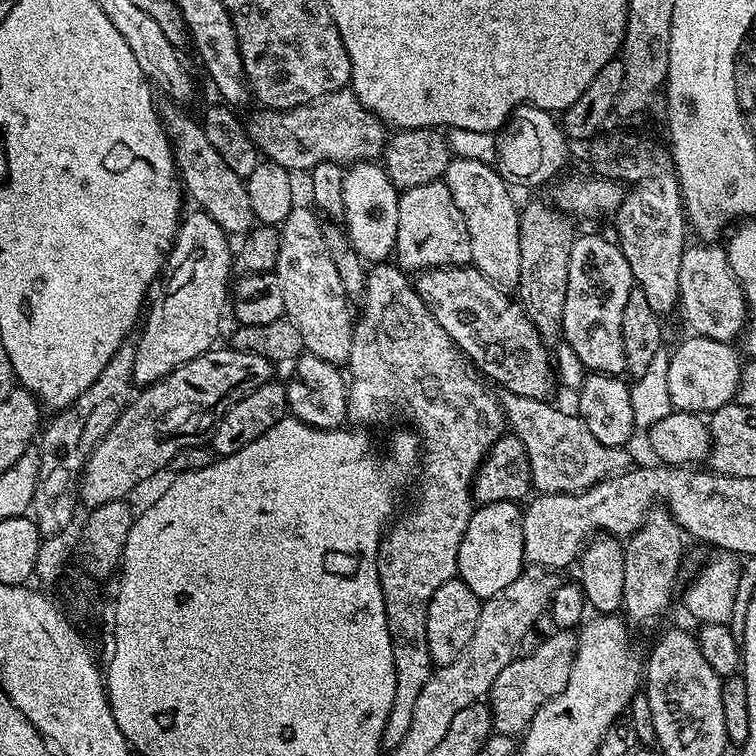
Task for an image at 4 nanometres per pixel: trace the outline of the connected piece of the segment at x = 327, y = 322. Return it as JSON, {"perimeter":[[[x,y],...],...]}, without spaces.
{"perimeter":[[[293,206],[284,221],[278,225],[280,245],[278,246],[278,262],[275,274],[282,285],[284,299],[284,316],[302,334],[304,352],[309,356],[317,356],[337,366],[347,365],[350,358],[350,342],[354,327],[354,312],[348,309],[349,297],[344,294],[342,278],[338,278],[338,270],[330,259],[330,250],[326,250],[322,220],[311,207]]]}

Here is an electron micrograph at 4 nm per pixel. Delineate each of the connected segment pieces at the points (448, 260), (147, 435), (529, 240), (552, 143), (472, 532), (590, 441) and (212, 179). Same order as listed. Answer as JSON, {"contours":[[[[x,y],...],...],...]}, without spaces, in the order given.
{"contours":[[[[443,182],[405,188],[400,192],[394,260],[409,274],[419,274],[429,268],[472,264],[470,234],[466,234],[462,210],[454,206],[454,198]]],[[[231,346],[220,347],[178,366],[157,384],[147,385],[141,391],[144,393],[129,403],[86,462],[78,489],[79,503],[83,507],[85,504],[85,509],[128,498],[139,484],[167,469],[178,450],[201,443],[232,404],[273,379],[273,361],[258,354],[236,352]]],[[[536,200],[523,205],[518,230],[518,255],[522,258],[520,281],[516,292],[525,312],[544,343],[555,345],[562,336],[562,313],[566,300],[566,274],[570,274],[570,250],[574,239],[573,221],[565,213],[554,210],[551,203]]],[[[532,104],[517,105],[497,135],[494,166],[509,185],[538,186],[554,177],[565,166],[568,147],[570,142],[553,113]]],[[[515,500],[481,504],[473,511],[466,534],[462,534],[462,542],[458,546],[456,576],[481,602],[506,590],[506,586],[510,586],[510,582],[517,580],[525,571],[523,521],[521,505]]],[[[501,391],[498,399],[503,419],[510,429],[511,435],[517,436],[526,450],[526,458],[530,462],[530,474],[532,475],[532,487],[537,493],[546,492],[585,492],[590,486],[594,486],[603,480],[609,480],[611,476],[618,476],[629,467],[627,451],[624,448],[611,448],[602,446],[594,434],[584,425],[579,415],[563,412],[555,408],[548,400],[535,400],[519,396],[513,392]]],[[[168,102],[165,105],[165,108],[163,105],[159,109],[160,119],[164,125],[164,133],[168,135],[168,142],[172,145],[174,167],[183,191],[187,195],[189,192],[193,202],[196,203],[195,207],[210,218],[214,218],[214,222],[218,222],[218,226],[222,226],[224,232],[229,234],[251,232],[254,227],[254,217],[245,177],[234,174],[234,170],[230,170],[230,166],[222,162],[218,150],[210,146],[210,138],[206,138],[204,125],[197,117],[195,120],[194,117],[187,116],[180,109],[183,107],[175,103]]]]}

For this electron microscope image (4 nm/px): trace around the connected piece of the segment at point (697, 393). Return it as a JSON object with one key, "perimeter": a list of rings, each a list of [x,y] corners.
{"perimeter":[[[689,335],[687,339],[677,346],[676,352],[674,350],[669,358],[667,385],[673,409],[678,412],[711,414],[723,404],[733,403],[736,388],[740,385],[742,367],[742,360],[736,357],[733,345],[694,335]]]}

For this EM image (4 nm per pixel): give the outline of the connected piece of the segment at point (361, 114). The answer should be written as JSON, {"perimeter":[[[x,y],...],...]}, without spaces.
{"perimeter":[[[351,87],[332,92],[323,100],[303,104],[300,108],[259,111],[246,120],[248,137],[255,142],[256,151],[261,157],[296,174],[307,173],[318,166],[318,162],[327,160],[341,166],[375,161],[383,153],[386,143],[384,121],[362,106]]]}

